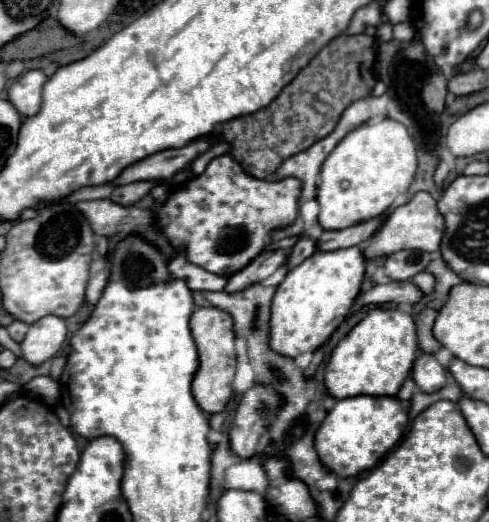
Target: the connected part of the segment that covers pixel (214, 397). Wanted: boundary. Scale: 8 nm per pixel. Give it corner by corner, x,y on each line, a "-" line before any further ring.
196,308
190,318
190,330
192,330
192,338
198,346
198,356
200,356
200,368
192,382
194,398
204,412
208,414
222,412
226,402
232,396
232,380
236,372
234,322
230,320
230,316
226,316
226,312
218,308

